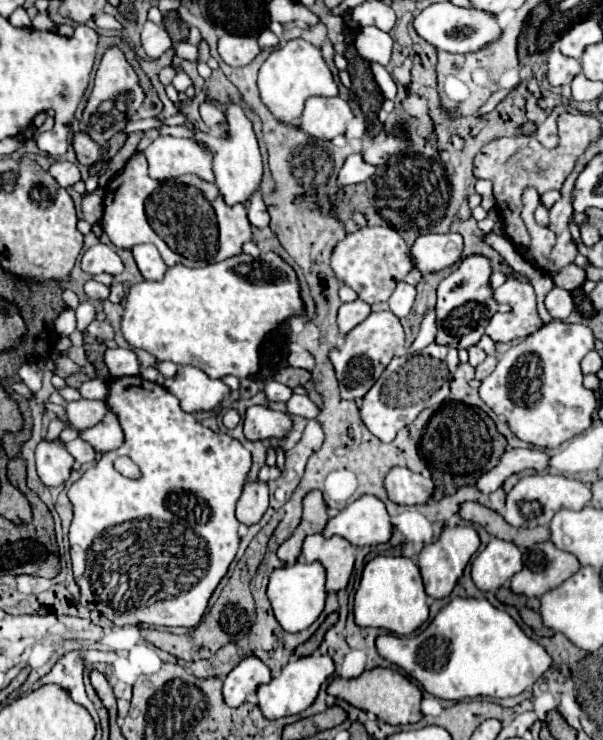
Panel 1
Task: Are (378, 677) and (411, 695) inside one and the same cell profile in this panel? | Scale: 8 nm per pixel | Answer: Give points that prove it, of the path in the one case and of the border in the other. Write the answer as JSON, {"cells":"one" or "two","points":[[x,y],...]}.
{"cells":"one","points":[[393,691]]}

